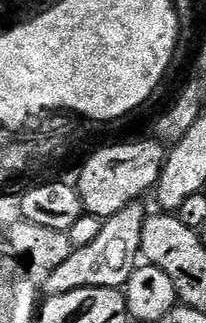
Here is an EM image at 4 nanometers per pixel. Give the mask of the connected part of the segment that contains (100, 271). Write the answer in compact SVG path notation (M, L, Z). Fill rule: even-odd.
M143 201L131 202L122 208L114 216L110 216L104 222L102 232L91 244L75 247L72 255L58 268L47 271L42 278L42 290L48 298L62 296L66 292L74 292L80 286L82 288L110 288L120 290L128 285L130 276L136 271L141 261L140 244L142 242L142 228L146 211Z

